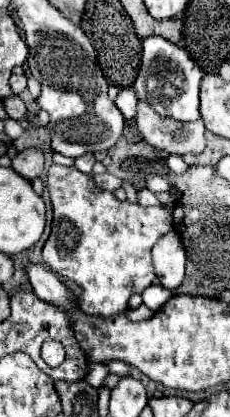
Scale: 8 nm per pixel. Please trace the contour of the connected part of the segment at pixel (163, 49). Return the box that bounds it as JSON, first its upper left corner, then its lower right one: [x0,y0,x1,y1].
[133,37,201,121]

